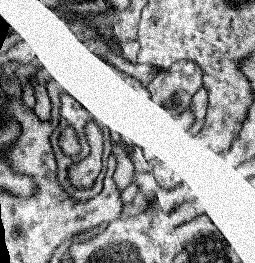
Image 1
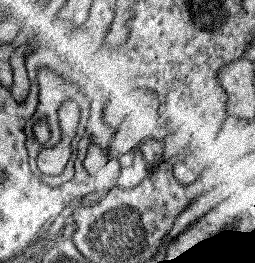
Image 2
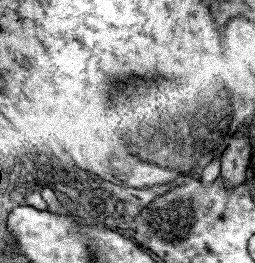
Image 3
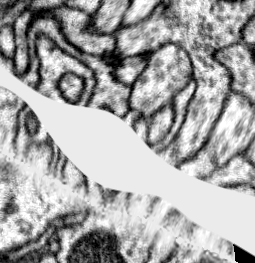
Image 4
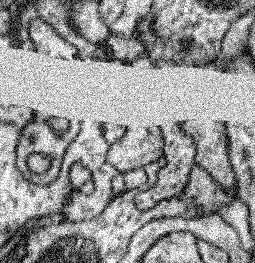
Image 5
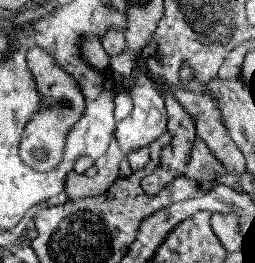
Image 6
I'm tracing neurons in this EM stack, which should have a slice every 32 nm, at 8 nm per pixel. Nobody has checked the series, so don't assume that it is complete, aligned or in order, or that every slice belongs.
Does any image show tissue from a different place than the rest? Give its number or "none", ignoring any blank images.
3

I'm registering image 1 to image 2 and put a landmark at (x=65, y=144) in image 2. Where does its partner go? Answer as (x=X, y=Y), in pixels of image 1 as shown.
(x=95, y=158)

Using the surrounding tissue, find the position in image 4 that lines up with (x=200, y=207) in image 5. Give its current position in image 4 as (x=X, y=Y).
(x=218, y=157)

